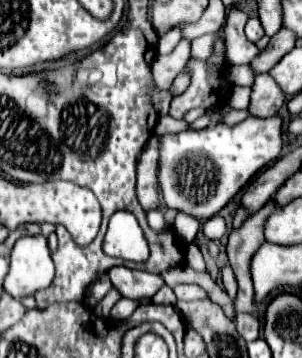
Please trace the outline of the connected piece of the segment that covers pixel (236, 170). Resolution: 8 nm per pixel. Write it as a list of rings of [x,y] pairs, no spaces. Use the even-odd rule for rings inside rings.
[[[278,115],[258,119],[248,117],[236,125],[208,125],[206,129],[186,129],[164,135],[160,141],[160,187],[168,209],[194,215],[204,223],[214,217],[248,179],[282,151],[282,119]]]

